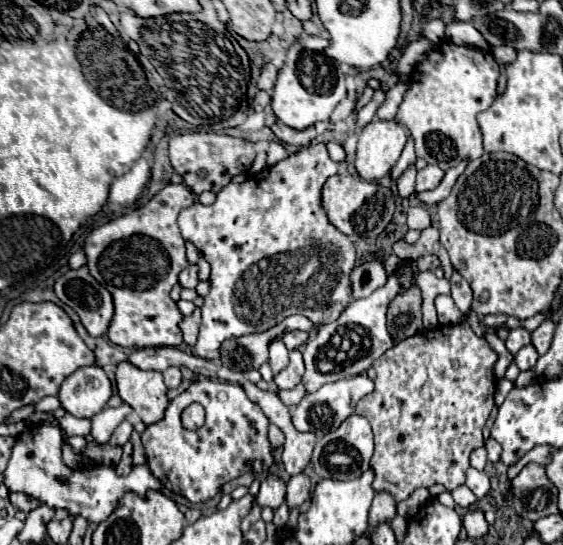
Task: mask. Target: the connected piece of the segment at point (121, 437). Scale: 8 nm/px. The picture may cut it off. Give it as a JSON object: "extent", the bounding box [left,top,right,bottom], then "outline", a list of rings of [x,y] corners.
{"extent":[109,420,133,446],"outline":[[[123,420],[123,422],[117,426],[117,430],[113,432],[113,436],[111,436],[111,440],[109,440],[109,446],[123,446],[125,442],[129,442],[131,432],[133,432],[133,426],[131,426],[127,420]]]}

